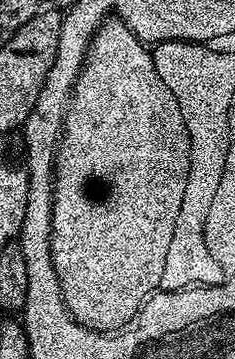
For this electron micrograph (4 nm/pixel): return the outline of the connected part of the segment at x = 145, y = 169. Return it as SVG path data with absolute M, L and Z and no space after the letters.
M121 18L103 20L89 44L82 61L82 69L74 83L74 93L71 94L70 102L66 105L62 137L58 139L54 153L54 202L50 219L52 226L50 249L52 250L52 266L56 270L56 278L60 282L62 297L71 318L78 324L91 328L93 332L113 334L133 324L134 317L144 307L148 297L161 289L164 258L168 258L170 253L172 238L176 230L176 218L184 202L184 190L190 173L190 136L186 133L186 123L172 90L168 90L168 86L160 82L160 74L156 74L151 49L139 46L138 35Z

